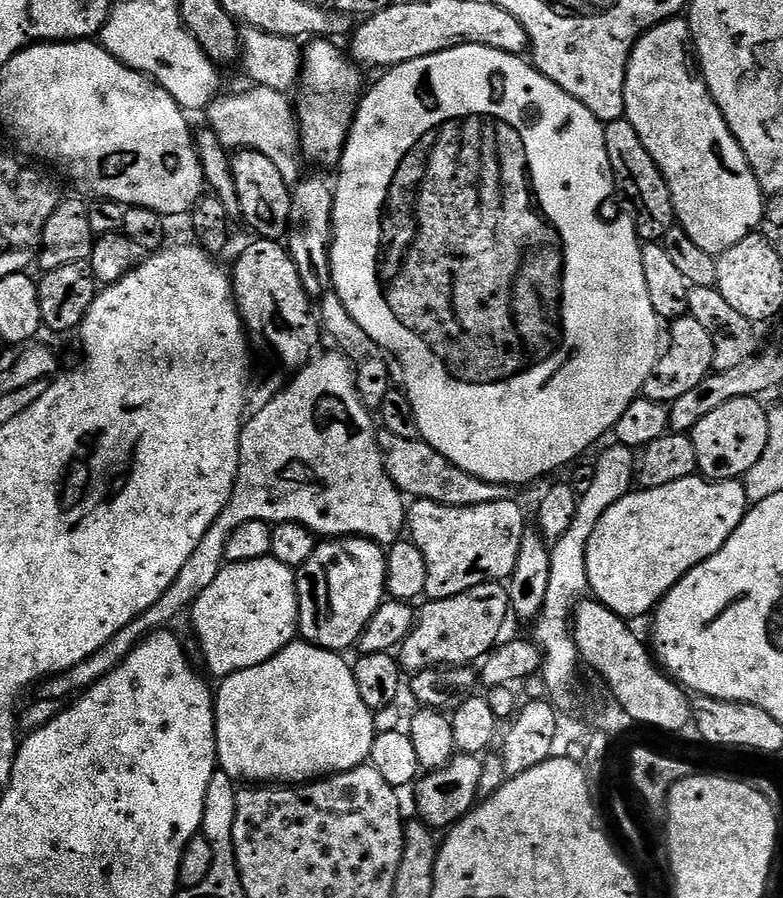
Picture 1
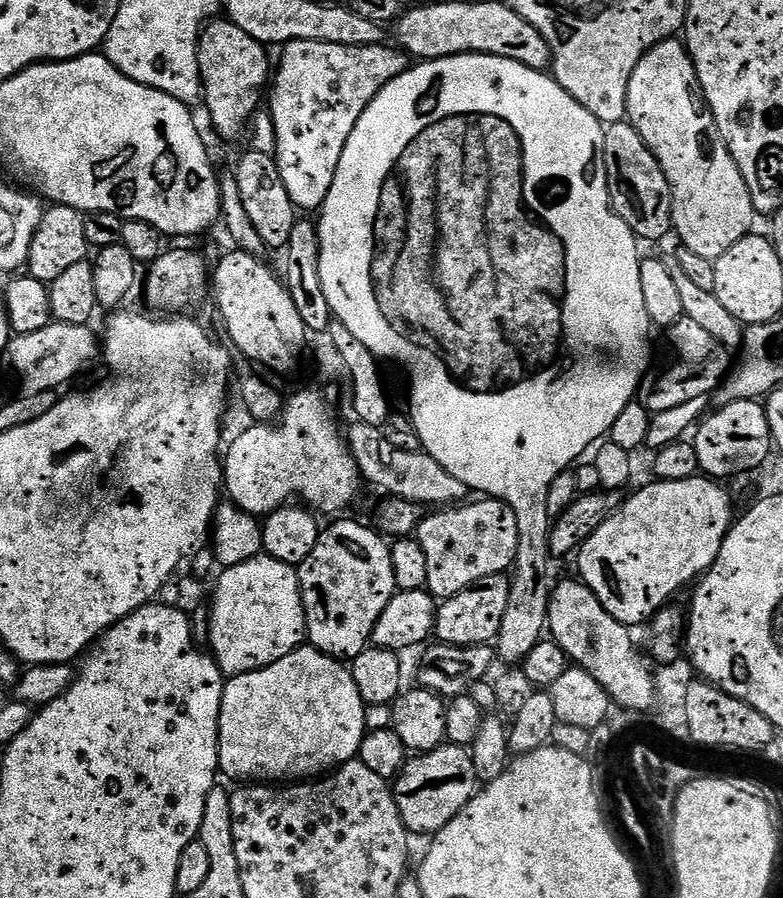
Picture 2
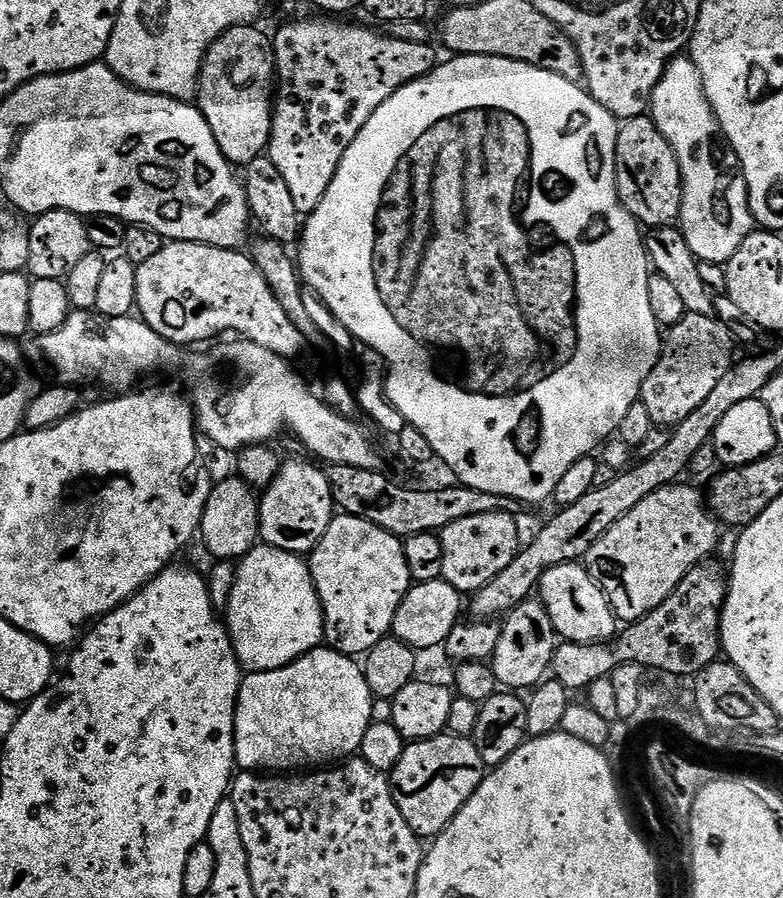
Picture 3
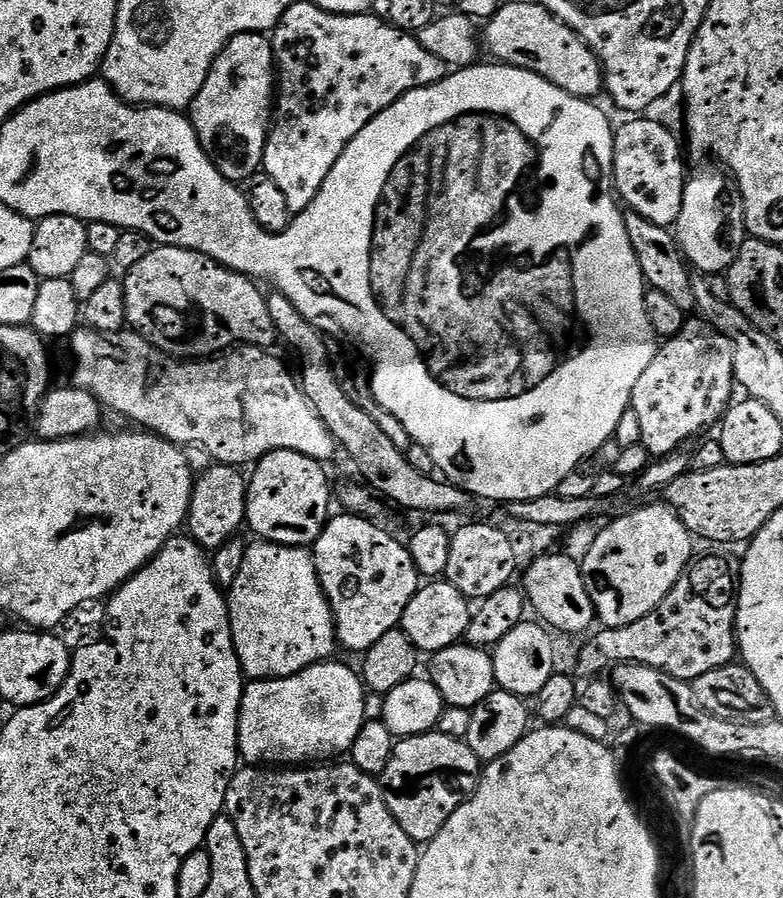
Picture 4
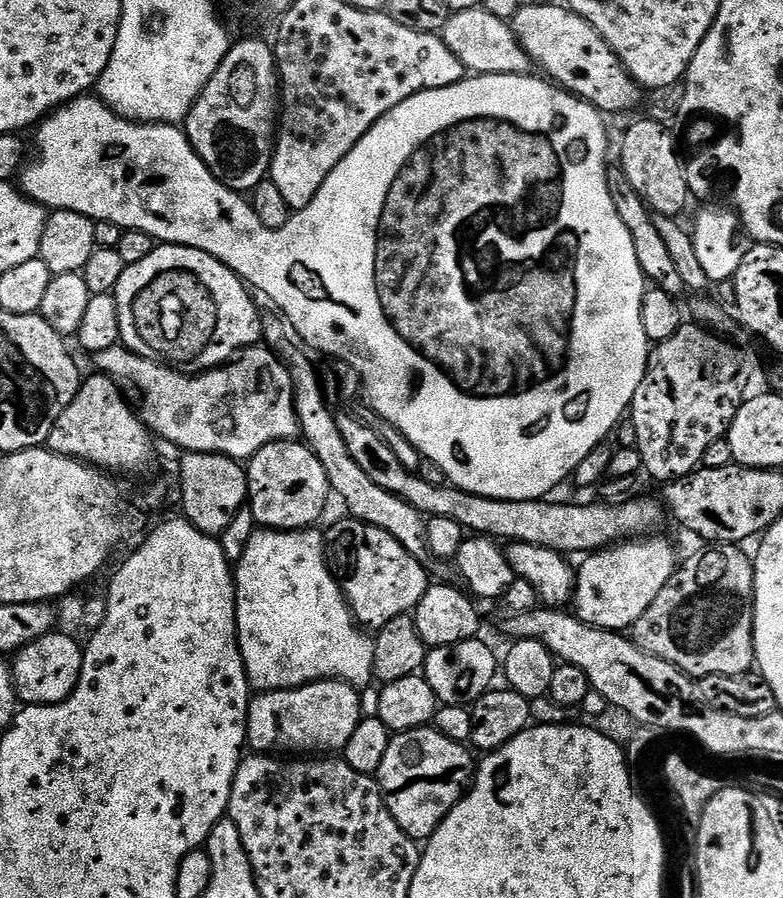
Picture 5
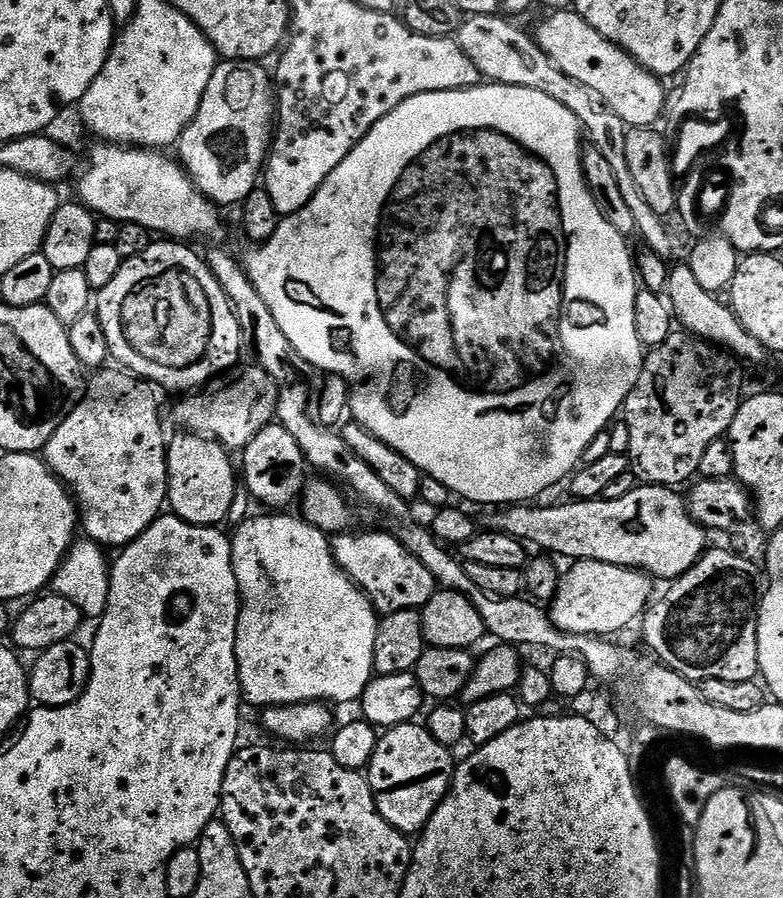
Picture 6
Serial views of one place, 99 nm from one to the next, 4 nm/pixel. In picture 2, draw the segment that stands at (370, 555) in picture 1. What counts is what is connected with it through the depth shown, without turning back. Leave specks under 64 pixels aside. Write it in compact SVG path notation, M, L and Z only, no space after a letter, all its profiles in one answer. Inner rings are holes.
M340 520L337 524L332 524L327 529L321 531L318 542L314 546L312 553L306 559L299 561L298 571L300 573L300 586L304 593L304 606L307 608L307 643L311 647L317 648L319 652L324 652L328 656L333 656L335 660L341 662L351 662L358 658L370 646L372 631L376 628L378 618L382 618L382 610L392 601L398 589L394 578L394 562L392 561L392 549L389 541L375 527L367 528L364 524L359 524L356 520Z

